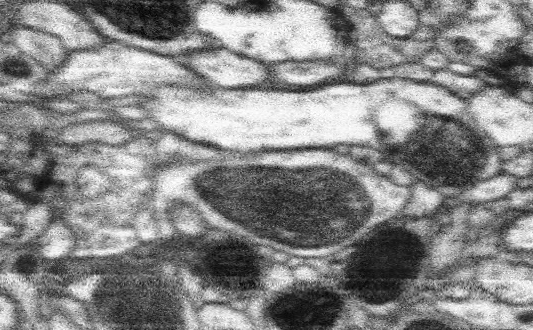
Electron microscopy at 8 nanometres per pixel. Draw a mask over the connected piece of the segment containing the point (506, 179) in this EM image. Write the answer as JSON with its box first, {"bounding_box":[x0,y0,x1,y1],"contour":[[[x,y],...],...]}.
{"bounding_box":[452,172,517,204],"contour":[[[500,172],[495,177],[476,183],[473,187],[462,191],[452,201],[453,204],[459,202],[471,202],[475,204],[484,204],[487,201],[496,200],[508,195],[517,188],[517,179],[515,175]]]}

